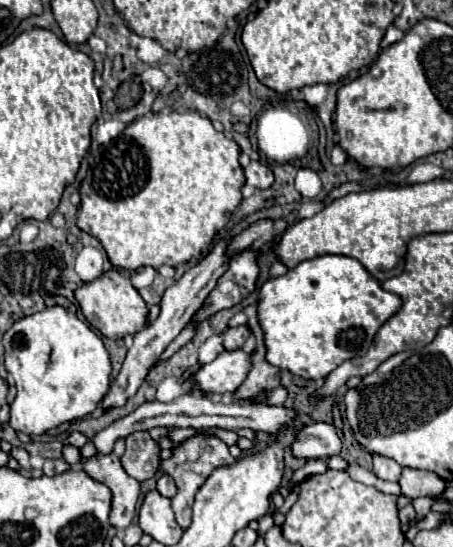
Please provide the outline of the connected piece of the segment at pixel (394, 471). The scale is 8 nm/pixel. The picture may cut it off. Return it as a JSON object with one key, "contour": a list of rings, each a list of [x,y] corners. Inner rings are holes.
{"contour":[[[374,454],[374,474],[382,480],[398,480],[400,478],[400,466],[392,458],[384,458],[380,454]]]}

